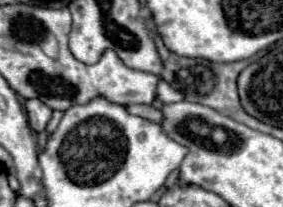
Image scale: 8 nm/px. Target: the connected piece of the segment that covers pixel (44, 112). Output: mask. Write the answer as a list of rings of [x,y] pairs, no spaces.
[[[29,99],[29,101],[25,101],[25,109],[27,109],[27,115],[29,115],[29,125],[31,125],[31,129],[33,129],[35,133],[45,131],[45,127],[47,127],[53,111],[51,111],[45,103],[41,103],[39,99]]]

